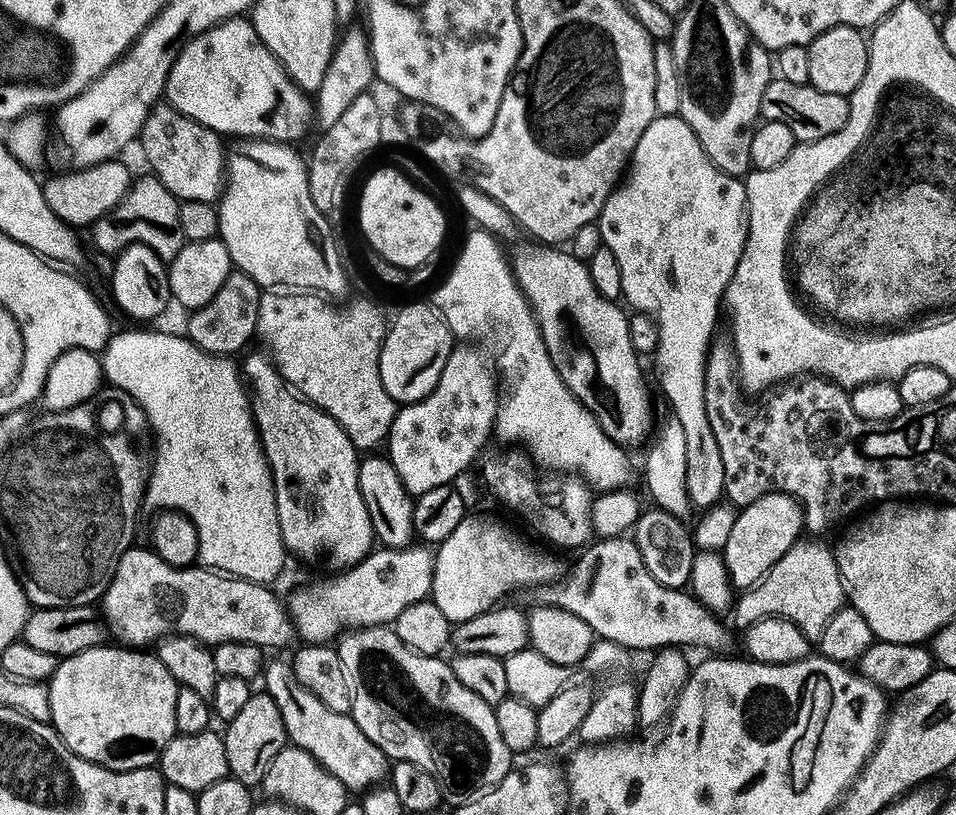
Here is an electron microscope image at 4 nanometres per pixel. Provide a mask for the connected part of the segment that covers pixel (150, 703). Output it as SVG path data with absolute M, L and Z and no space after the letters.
M128 646L108 647L91 648L73 656L65 656L57 663L56 673L52 675L51 680L47 681L48 693L50 694L50 710L52 711L50 723L62 738L62 742L66 742L66 746L70 751L82 758L86 758L90 762L101 764L110 770L118 770L119 772L153 767L159 761L166 742L170 742L170 738L177 735L176 727L174 726L174 698L178 687L176 679L172 677L170 670L166 670L166 666L162 666L162 662L151 651L133 650Z

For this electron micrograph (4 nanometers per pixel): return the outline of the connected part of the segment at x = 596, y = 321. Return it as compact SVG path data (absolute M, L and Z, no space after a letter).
M540 242L528 243L532 244L512 248L512 275L528 299L562 382L566 382L584 409L594 414L598 426L615 444L643 445L654 428L652 400L640 373L641 357L631 344L629 313L620 309L617 301L598 294L587 263L574 258L571 251Z

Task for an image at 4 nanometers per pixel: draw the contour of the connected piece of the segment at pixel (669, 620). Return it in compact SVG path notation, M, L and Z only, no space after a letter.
M627 535L615 536L609 540L597 539L589 543L579 553L580 561L567 569L559 582L539 585L535 589L537 605L552 605L576 614L590 626L590 630L601 640L618 643L627 650L634 648L670 648L693 644L696 648L724 648L731 642L732 636L715 620L717 618L704 607L694 595L681 589L668 589L656 582L646 570L646 563L639 554L636 541Z

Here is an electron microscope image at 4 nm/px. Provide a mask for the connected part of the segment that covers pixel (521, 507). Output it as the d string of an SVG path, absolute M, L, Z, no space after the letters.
M515 450L516 452L496 452L493 456L485 455L483 457L484 460L484 469L481 470L479 479L482 481L484 479L484 484L488 487L488 492L493 496L494 499L497 500L498 503L501 504L504 508L509 508L510 511L513 512L516 516L521 516L524 519L524 524L529 528L530 531L533 532L536 536L541 536L542 539L545 540L543 543L545 545L551 546L553 549L559 550L558 548L576 548L575 550L580 550L585 547L593 539L594 533L592 531L592 497L594 495L593 489L589 488L587 484L584 483L583 480L580 479L579 476L575 474L541 474L538 471L537 465L533 464L527 455L523 451Z

